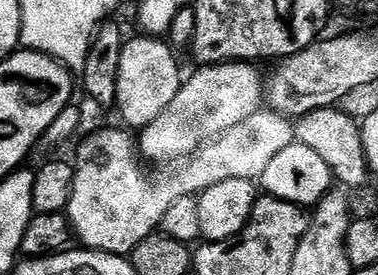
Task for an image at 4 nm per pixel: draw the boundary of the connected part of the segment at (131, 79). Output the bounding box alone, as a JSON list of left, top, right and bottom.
[116,34,183,130]

